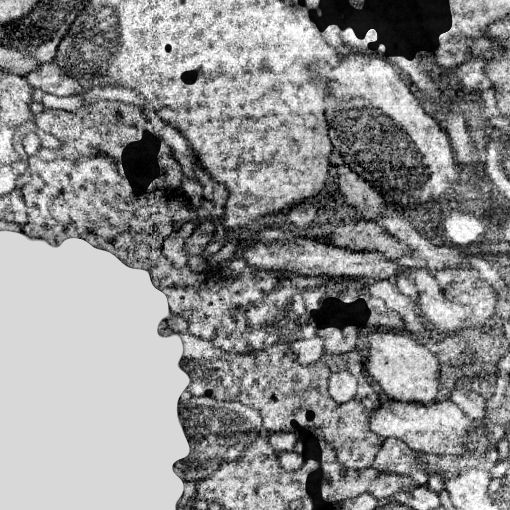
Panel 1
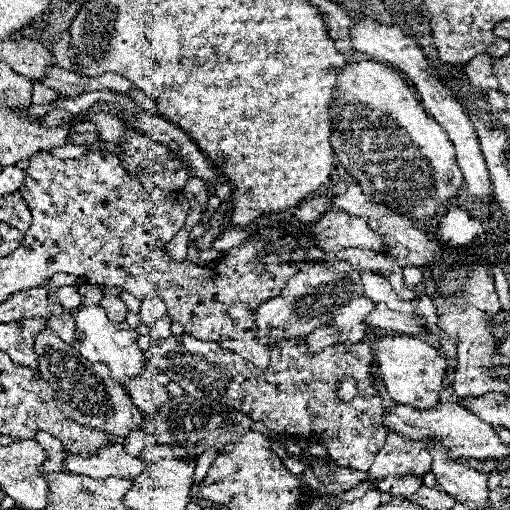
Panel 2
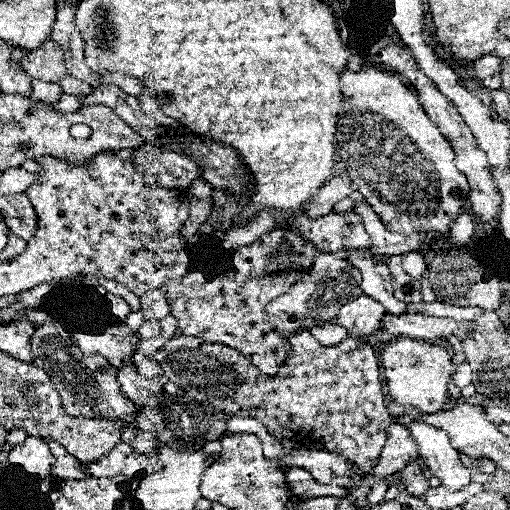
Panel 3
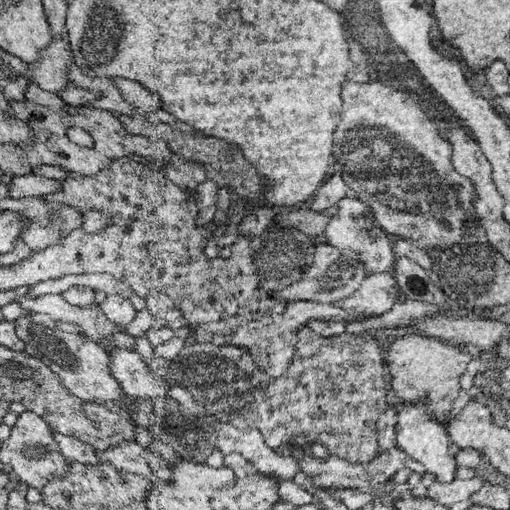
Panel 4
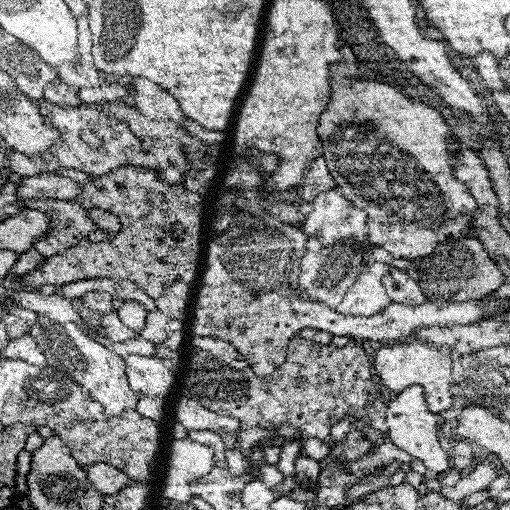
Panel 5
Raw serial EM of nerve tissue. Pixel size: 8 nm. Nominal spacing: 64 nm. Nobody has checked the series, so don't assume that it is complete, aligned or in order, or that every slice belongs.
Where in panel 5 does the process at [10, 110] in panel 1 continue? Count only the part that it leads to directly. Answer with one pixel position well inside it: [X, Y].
[29, 72]

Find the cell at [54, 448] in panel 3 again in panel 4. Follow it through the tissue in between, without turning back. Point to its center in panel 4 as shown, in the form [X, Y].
[76, 450]

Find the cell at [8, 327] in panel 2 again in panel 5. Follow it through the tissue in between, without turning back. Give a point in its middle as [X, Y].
[25, 349]

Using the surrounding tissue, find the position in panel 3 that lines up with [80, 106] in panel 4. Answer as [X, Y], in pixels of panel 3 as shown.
[83, 101]

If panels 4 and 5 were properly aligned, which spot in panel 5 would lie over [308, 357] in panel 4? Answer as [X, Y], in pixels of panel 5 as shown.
[298, 362]

